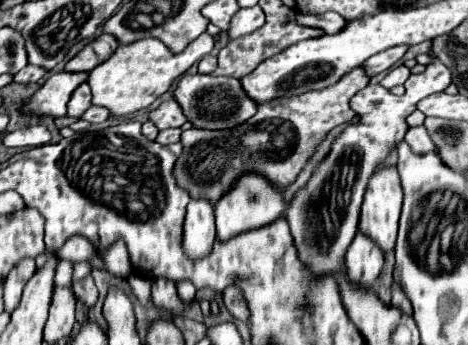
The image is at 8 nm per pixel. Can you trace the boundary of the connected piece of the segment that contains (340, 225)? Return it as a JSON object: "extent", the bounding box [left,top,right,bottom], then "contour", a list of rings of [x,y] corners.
{"extent":[288,58,452,274],"contour":[[[434,58],[434,64],[430,64],[422,74],[412,74],[406,80],[406,92],[402,96],[390,94],[380,84],[368,84],[362,92],[358,92],[352,97],[350,107],[358,114],[358,122],[350,124],[338,136],[338,140],[332,144],[328,158],[318,166],[318,170],[314,172],[314,176],[306,184],[306,188],[302,188],[294,196],[294,200],[288,204],[288,224],[290,224],[292,236],[294,236],[298,256],[314,274],[336,272],[336,268],[342,264],[346,248],[350,246],[350,242],[354,240],[354,236],[358,232],[358,216],[360,216],[362,196],[366,192],[366,184],[368,184],[370,176],[376,172],[376,166],[388,156],[388,152],[394,150],[396,142],[400,142],[404,138],[404,134],[408,130],[406,116],[410,116],[416,110],[416,104],[434,92],[446,90],[450,86],[450,82],[452,82],[452,74],[448,72],[448,68]]]}

